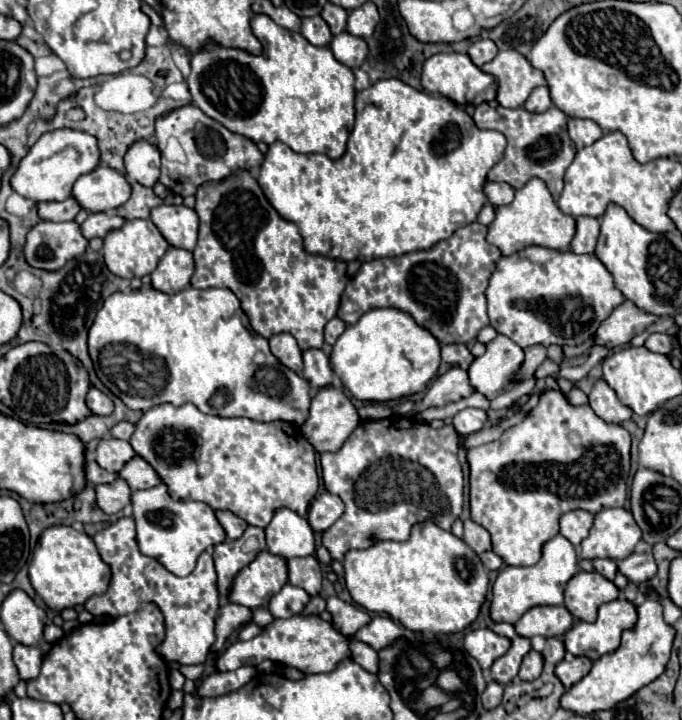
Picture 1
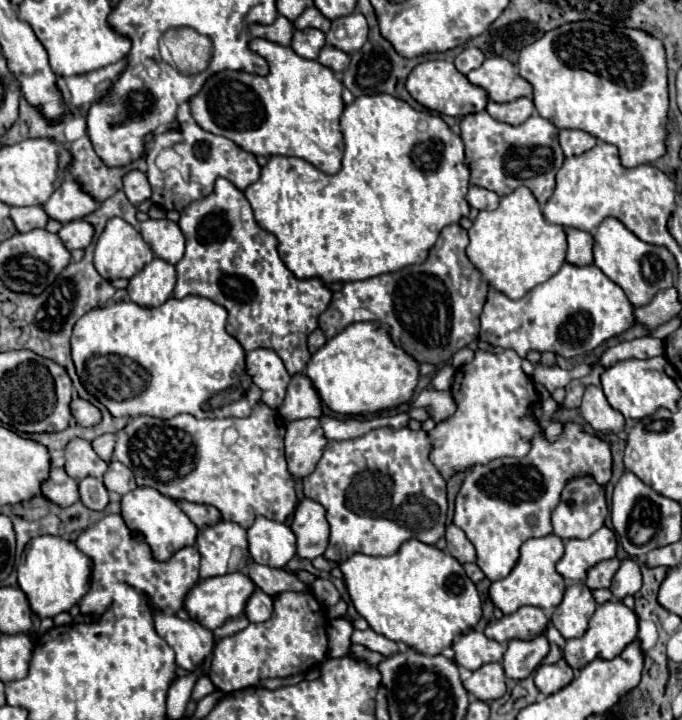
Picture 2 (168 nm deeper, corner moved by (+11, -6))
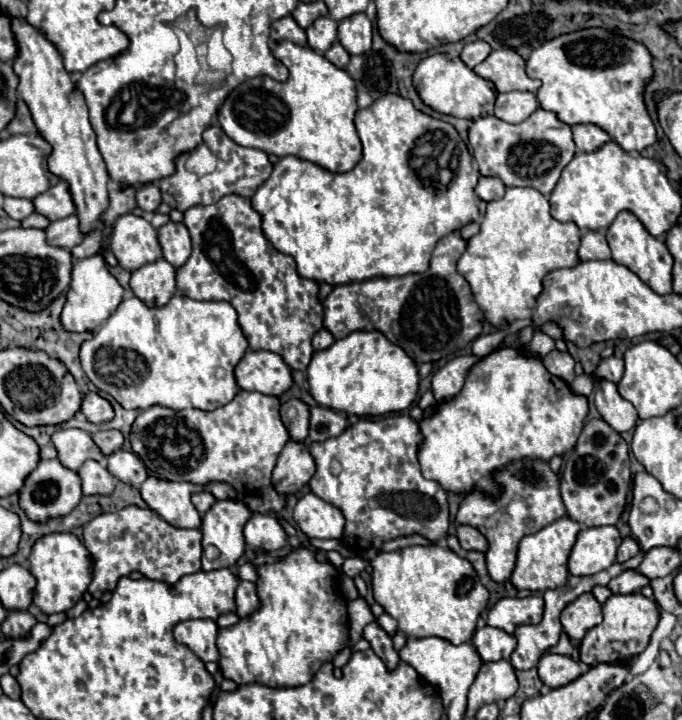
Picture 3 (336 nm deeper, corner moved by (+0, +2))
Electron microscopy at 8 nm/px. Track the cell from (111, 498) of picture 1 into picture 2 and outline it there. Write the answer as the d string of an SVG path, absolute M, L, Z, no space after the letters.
M97 478L81 480L79 492L81 492L81 502L91 510L105 510L105 506L109 504L109 492L105 484Z

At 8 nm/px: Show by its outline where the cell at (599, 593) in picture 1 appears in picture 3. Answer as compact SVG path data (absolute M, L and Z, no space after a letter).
M590 592L572 600L560 614L560 622L564 626L564 632L572 640L578 640L578 642L584 638L584 634L590 628L600 624L600 620L602 620L600 604Z

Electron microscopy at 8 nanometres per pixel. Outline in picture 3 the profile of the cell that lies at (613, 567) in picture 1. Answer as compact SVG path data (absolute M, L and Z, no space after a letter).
M624 538L618 548L618 562L626 562L628 558L636 556L640 552L640 544L636 538Z

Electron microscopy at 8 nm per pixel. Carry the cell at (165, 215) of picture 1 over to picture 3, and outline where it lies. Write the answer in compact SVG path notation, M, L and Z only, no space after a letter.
M174 222L164 224L158 230L158 240L164 252L164 260L170 262L174 268L182 266L188 260L192 246L190 246L188 228L184 224L174 224Z

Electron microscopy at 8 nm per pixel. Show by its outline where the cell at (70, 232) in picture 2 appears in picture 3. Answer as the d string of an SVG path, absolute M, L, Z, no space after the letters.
M68 216L62 220L54 220L48 224L46 232L46 240L52 246L60 246L60 248L74 248L76 244L80 244L84 240L84 234L78 228L78 220L76 216Z

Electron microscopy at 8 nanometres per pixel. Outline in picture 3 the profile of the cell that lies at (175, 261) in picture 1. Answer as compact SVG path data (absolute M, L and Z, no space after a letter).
M156 260L132 272L130 288L136 298L140 298L150 308L160 308L168 304L168 300L176 292L176 270L164 260Z

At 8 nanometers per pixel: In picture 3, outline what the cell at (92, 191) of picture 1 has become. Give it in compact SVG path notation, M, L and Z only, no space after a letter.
M62 180L32 200L34 210L48 220L60 220L72 214L72 196L68 196L68 184Z

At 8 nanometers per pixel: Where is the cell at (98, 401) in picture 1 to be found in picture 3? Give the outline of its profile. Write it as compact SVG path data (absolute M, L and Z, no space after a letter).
M96 392L84 394L84 398L82 398L82 412L94 424L110 422L114 418L112 404L106 398L102 398L100 394L96 394Z

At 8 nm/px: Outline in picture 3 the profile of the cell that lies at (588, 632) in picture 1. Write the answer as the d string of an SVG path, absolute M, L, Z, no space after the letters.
M640 592L614 594L604 602L602 614L604 614L604 620L596 628L588 630L588 634L580 642L580 660L588 666L598 666L602 662L616 664L618 660L622 660L620 664L630 664L648 646L650 636L658 626L660 606L656 604L656 600L646 598Z

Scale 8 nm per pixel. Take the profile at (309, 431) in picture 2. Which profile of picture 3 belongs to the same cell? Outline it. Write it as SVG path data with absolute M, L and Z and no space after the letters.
M286 444L272 470L272 484L278 494L292 496L314 476L316 464L306 450L306 444Z

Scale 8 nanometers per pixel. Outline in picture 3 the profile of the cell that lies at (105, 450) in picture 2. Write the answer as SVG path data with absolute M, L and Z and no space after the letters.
M116 430L96 432L96 434L92 434L92 440L96 442L96 446L100 448L100 452L102 452L104 456L112 454L114 450L122 448L122 444L124 444L124 436L122 436L122 432L116 432Z

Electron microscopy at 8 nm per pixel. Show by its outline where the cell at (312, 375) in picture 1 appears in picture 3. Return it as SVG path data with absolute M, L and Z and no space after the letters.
M288 400L280 406L280 418L294 442L306 442L308 438L308 406L302 400Z

